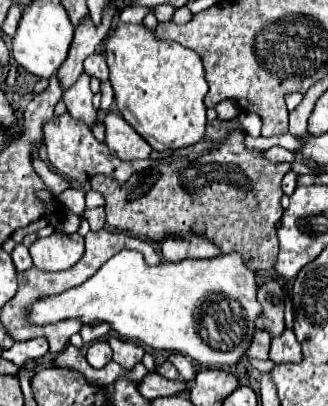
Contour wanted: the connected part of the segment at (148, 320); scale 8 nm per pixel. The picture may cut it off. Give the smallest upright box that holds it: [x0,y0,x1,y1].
[31,250,263,368]

